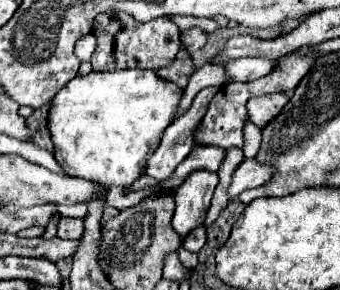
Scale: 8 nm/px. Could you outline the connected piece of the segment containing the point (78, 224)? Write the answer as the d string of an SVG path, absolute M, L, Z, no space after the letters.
M60 217L58 221L58 237L60 239L80 239L82 237L82 219Z

